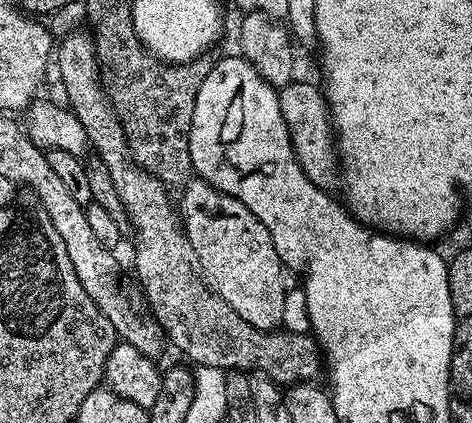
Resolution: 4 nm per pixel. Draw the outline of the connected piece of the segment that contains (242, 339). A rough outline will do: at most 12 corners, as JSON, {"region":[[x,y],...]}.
{"region":[[94,36],[56,74],[138,229],[134,270],[169,345],[282,388],[324,370],[317,338],[252,328],[206,287],[167,183],[131,155]]}

